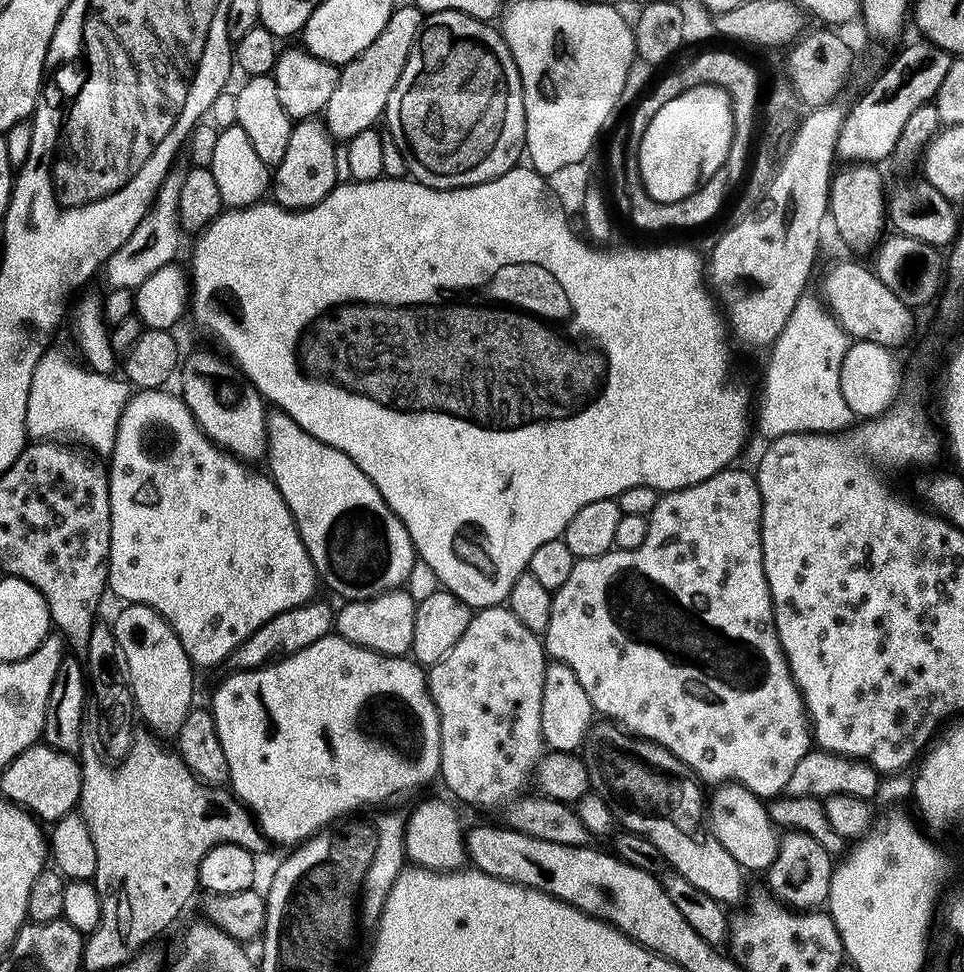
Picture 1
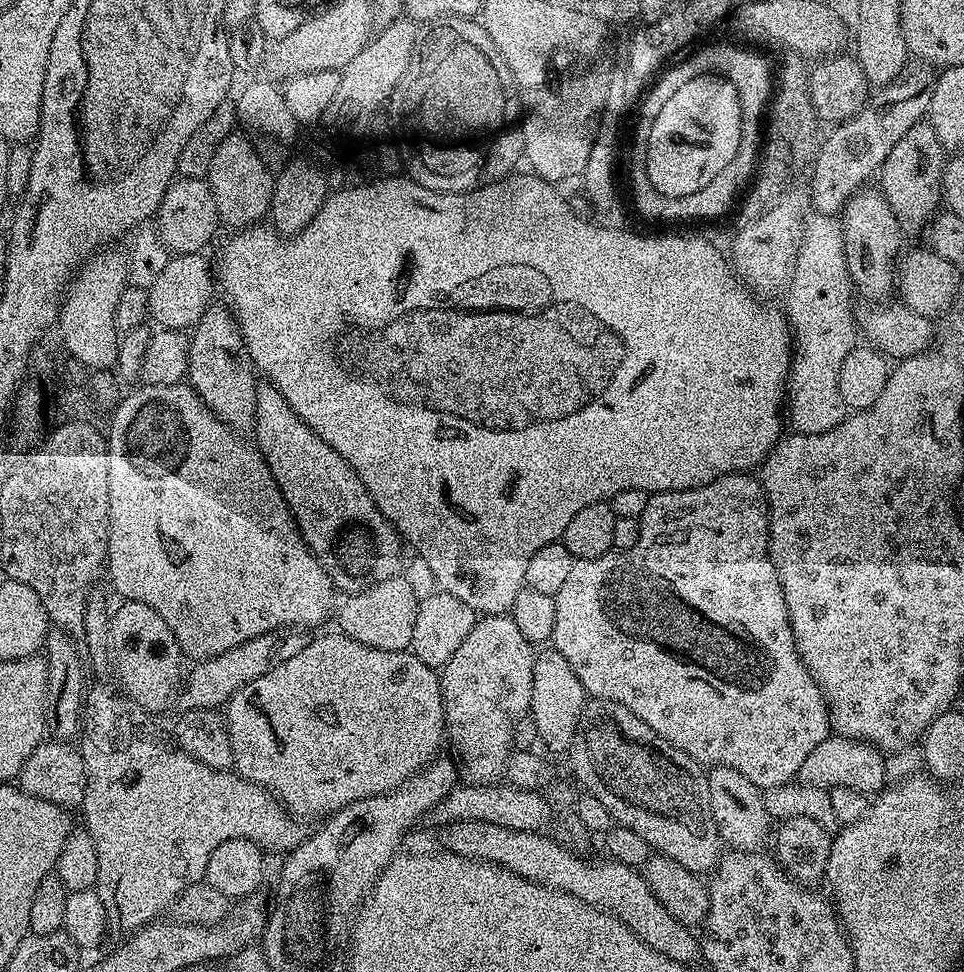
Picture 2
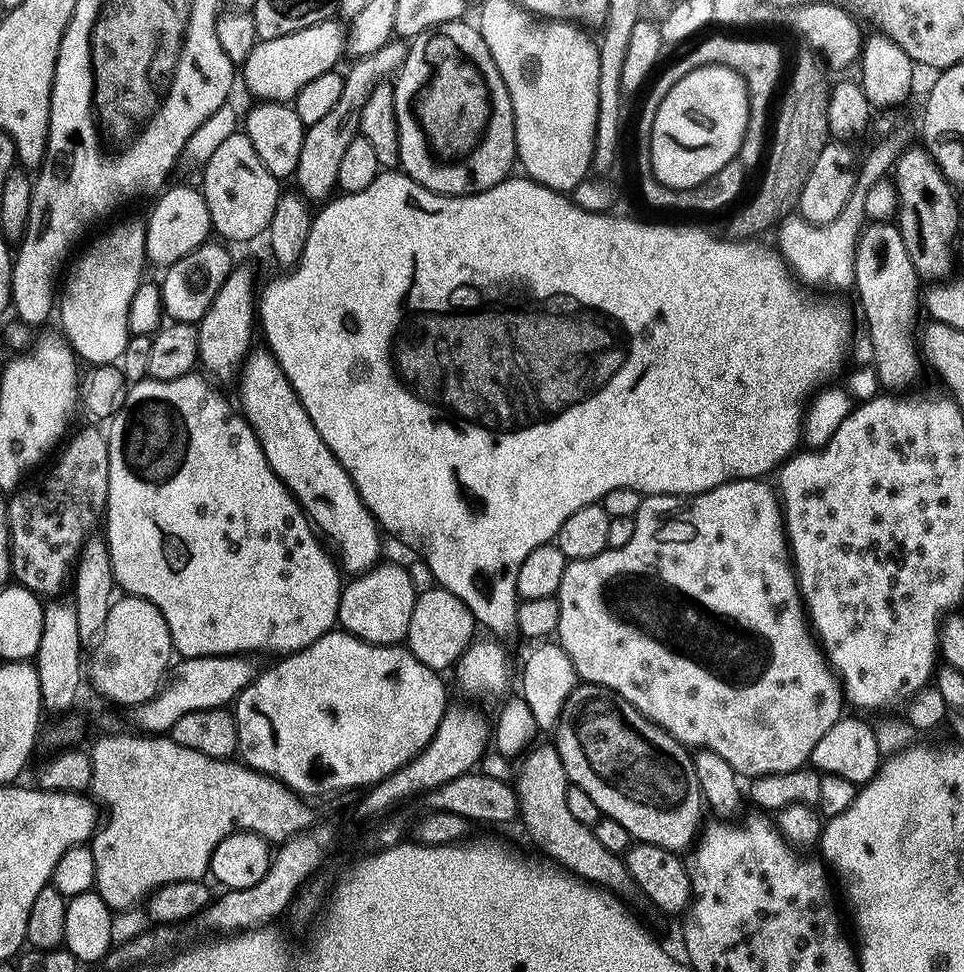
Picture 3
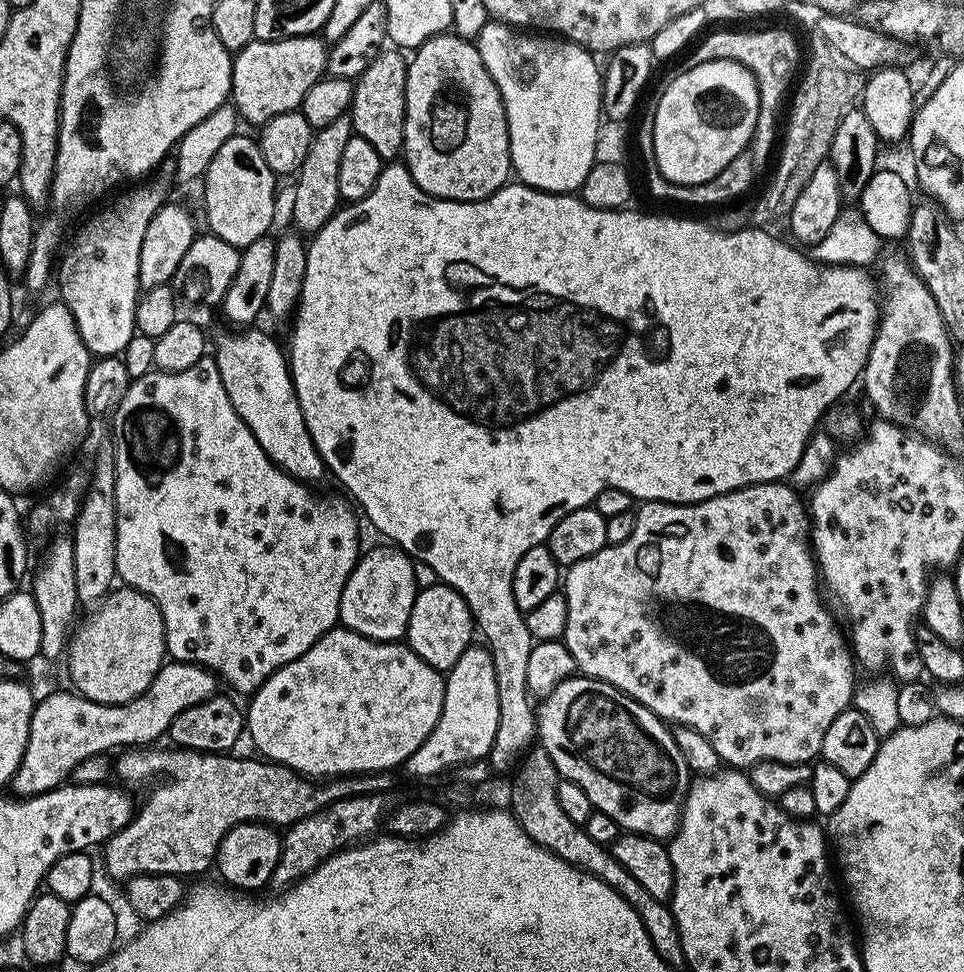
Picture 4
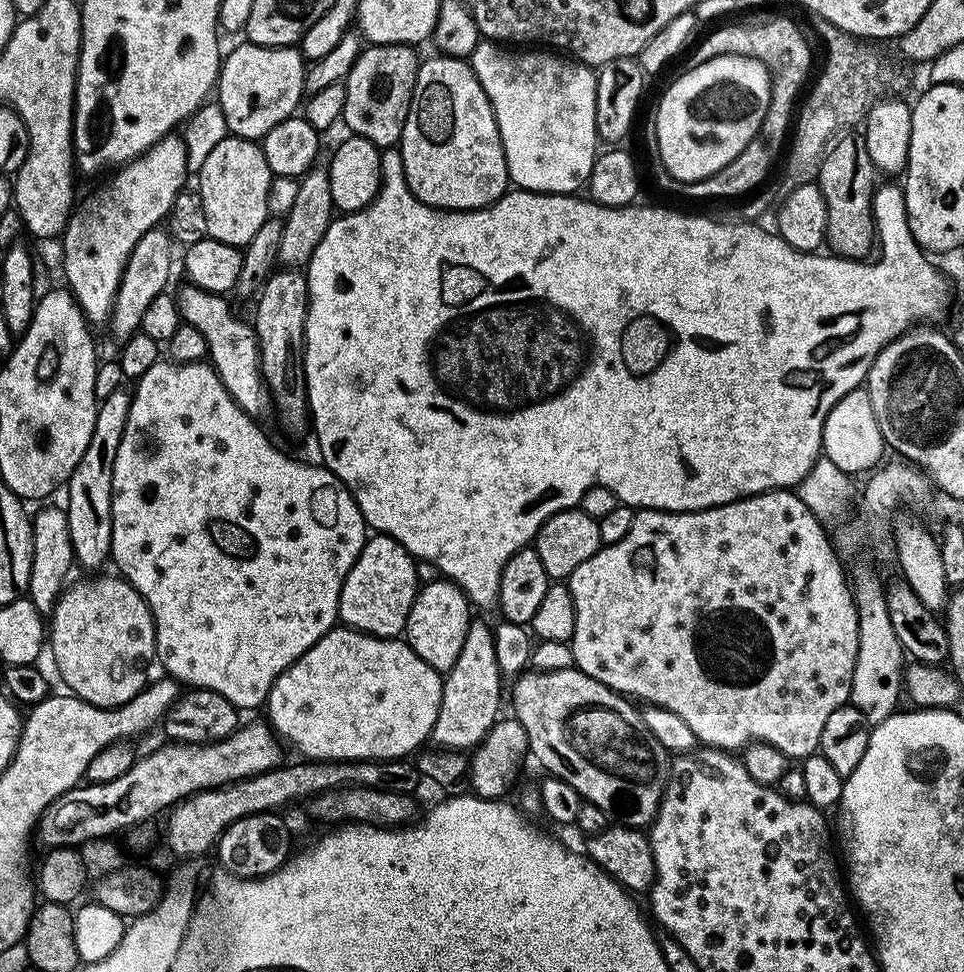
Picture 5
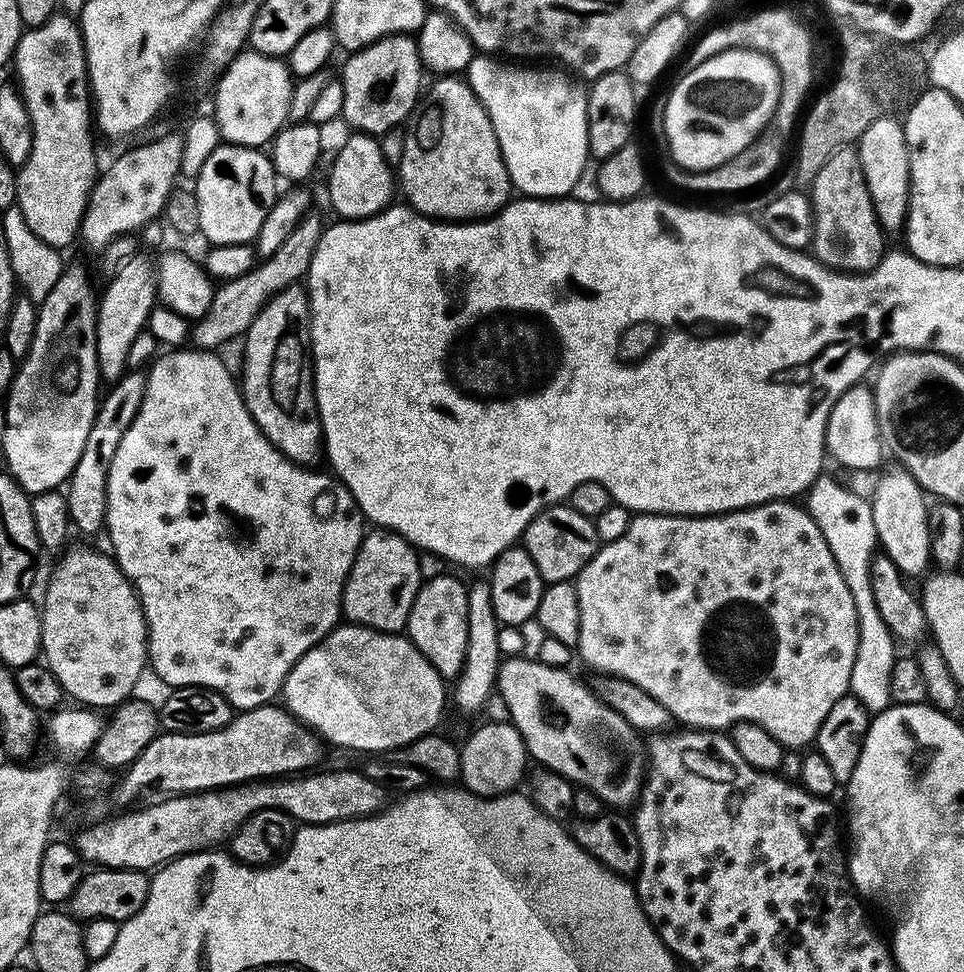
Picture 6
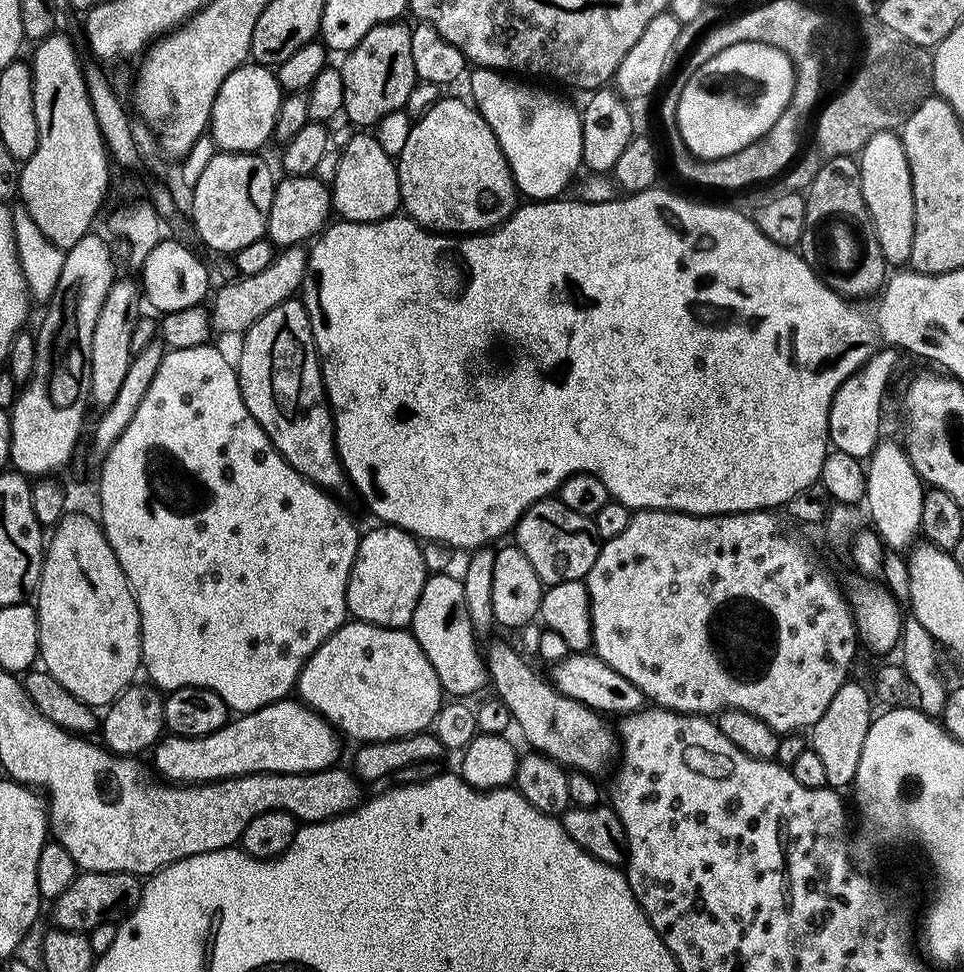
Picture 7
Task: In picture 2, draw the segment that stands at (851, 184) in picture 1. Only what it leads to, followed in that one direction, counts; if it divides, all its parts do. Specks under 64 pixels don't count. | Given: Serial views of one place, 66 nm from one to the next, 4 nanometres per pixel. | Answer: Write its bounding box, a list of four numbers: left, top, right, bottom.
[842,186,902,298]

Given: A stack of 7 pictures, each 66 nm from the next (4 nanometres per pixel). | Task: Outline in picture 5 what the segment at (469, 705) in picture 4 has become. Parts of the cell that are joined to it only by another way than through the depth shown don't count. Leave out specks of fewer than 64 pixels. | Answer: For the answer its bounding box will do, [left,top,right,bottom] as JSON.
[431,619,500,750]

